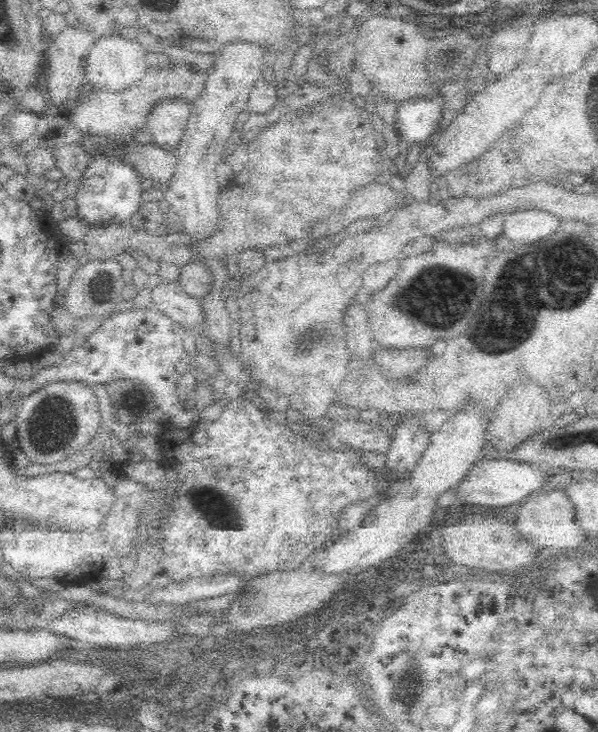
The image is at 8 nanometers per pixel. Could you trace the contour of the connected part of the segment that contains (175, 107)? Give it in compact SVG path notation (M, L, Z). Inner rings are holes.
M166 96L154 101L144 116L144 127L153 136L154 143L175 152L190 116L190 102L179 96Z

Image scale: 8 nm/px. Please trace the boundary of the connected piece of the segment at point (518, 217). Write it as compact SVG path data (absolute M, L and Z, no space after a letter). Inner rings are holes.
M520 210L520 212L508 212L504 216L502 234L508 236L508 240L526 244L536 242L538 238L546 238L546 234L552 234L558 230L560 222L556 216L544 212L544 210Z

